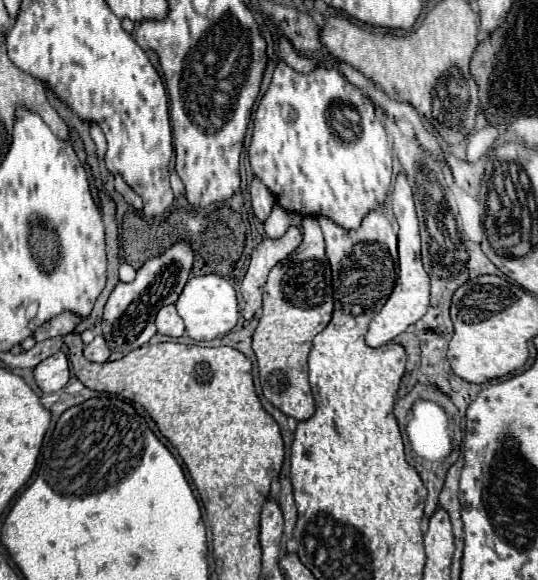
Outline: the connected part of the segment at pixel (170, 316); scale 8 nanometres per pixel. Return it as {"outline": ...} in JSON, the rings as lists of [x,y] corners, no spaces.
{"outline":[[[170,304],[170,306],[162,306],[156,314],[156,328],[160,334],[166,334],[166,336],[182,336],[184,334],[184,324],[182,324],[182,318],[178,316],[176,312],[176,306]]]}

